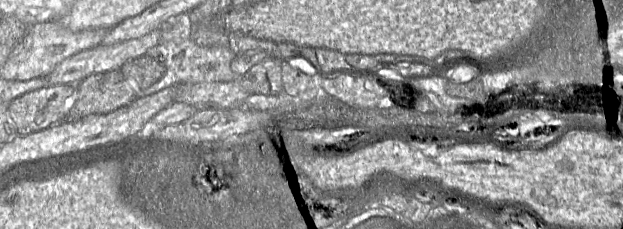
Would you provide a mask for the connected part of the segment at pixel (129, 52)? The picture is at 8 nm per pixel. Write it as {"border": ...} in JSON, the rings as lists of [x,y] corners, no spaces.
{"border":[[[158,29],[136,39],[113,45],[98,45],[76,53],[61,63],[45,79],[48,86],[79,84],[88,76],[120,70],[130,59],[142,56],[160,42]]]}

